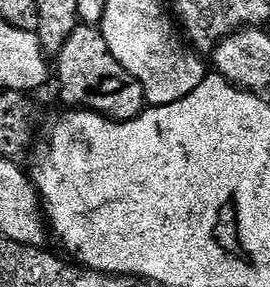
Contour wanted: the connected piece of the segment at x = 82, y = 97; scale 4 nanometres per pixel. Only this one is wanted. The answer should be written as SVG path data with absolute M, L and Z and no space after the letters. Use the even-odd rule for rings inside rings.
M80 25L68 37L62 50L56 56L56 83L58 95L70 109L85 109L107 119L134 119L147 106L144 89L108 49L108 41L102 39L101 30L94 25Z

